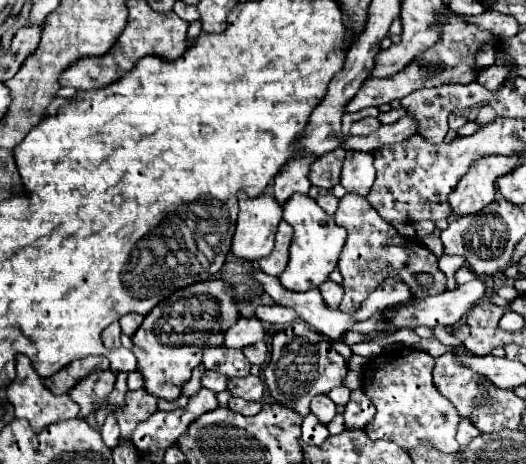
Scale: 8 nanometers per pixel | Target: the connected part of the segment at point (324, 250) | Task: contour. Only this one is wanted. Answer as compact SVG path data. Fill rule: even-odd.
M292 195L290 203L284 207L284 221L294 227L294 237L290 245L288 267L278 277L280 285L288 291L308 291L322 285L336 269L340 251L346 241L346 231L342 231L342 227L338 227L330 215L318 209L318 203L308 195Z

